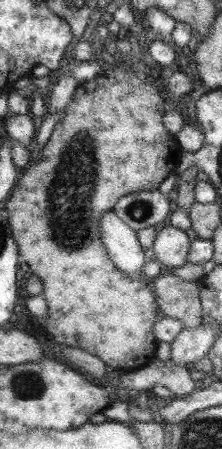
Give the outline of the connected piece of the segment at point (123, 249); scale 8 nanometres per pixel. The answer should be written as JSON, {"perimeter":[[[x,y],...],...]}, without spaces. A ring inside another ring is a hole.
{"perimeter":[[[113,210],[100,218],[99,229],[107,257],[114,265],[130,277],[142,276],[144,252],[135,230],[128,228]]]}

